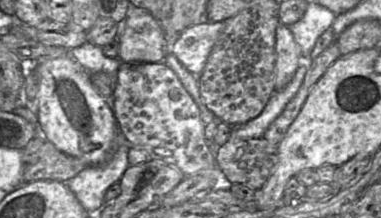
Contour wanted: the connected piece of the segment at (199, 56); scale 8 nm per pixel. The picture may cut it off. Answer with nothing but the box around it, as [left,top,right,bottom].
[171,22,224,75]

